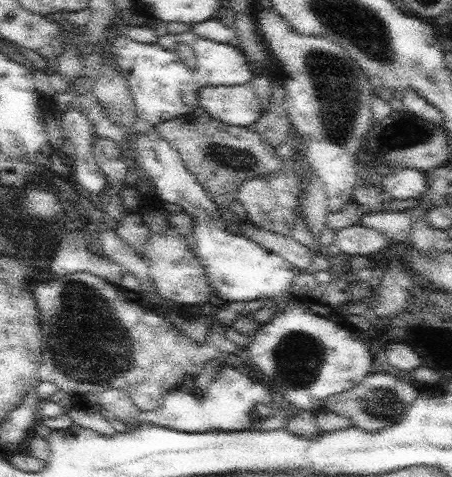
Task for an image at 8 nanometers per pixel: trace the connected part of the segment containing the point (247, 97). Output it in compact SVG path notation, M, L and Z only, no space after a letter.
M253 78L242 85L237 86L204 86L198 93L198 104L201 111L207 111L217 120L240 127L248 127L256 120L259 120L262 113L261 101L255 86Z

